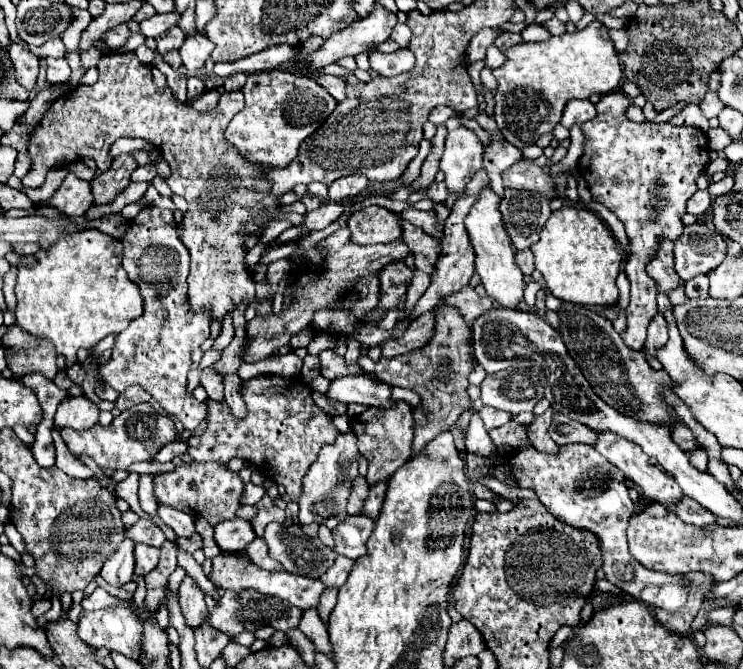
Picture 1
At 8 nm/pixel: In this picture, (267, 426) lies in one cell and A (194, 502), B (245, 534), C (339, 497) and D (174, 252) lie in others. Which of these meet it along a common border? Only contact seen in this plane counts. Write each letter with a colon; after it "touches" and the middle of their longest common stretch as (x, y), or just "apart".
A: touches (210, 460)
B: apart
C: touches (313, 463)
D: touches (207, 409)

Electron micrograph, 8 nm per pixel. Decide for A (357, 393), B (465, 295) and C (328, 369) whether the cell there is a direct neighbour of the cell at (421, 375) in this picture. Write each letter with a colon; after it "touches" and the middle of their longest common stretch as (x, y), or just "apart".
A: touches (384, 382)
B: touches (458, 312)
C: touches (362, 368)

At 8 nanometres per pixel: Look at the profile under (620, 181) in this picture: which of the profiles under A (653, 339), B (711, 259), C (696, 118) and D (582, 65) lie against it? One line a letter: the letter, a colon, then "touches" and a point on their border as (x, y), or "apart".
A: touches (647, 329)
B: touches (680, 234)
C: touches (686, 125)
D: touches (610, 92)

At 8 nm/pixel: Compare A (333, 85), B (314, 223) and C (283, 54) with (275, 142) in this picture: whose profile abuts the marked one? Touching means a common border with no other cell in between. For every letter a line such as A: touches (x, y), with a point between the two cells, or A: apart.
A: touches (325, 89)
B: apart
C: touches (266, 71)

